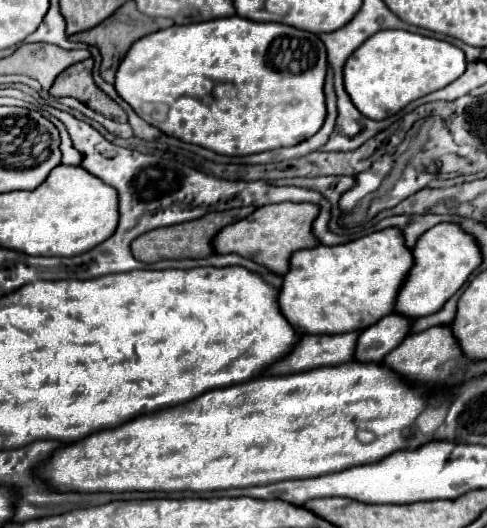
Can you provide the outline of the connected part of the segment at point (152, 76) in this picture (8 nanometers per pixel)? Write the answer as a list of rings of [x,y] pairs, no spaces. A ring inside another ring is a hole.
[[[228,16],[188,26],[170,26],[146,36],[146,40],[138,40],[122,60],[114,86],[140,118],[164,134],[216,154],[246,156],[296,146],[322,128],[326,120],[326,68],[326,48],[316,34],[286,24]],[[148,104],[166,104],[166,108],[160,110],[160,116],[160,112],[146,112]]]

